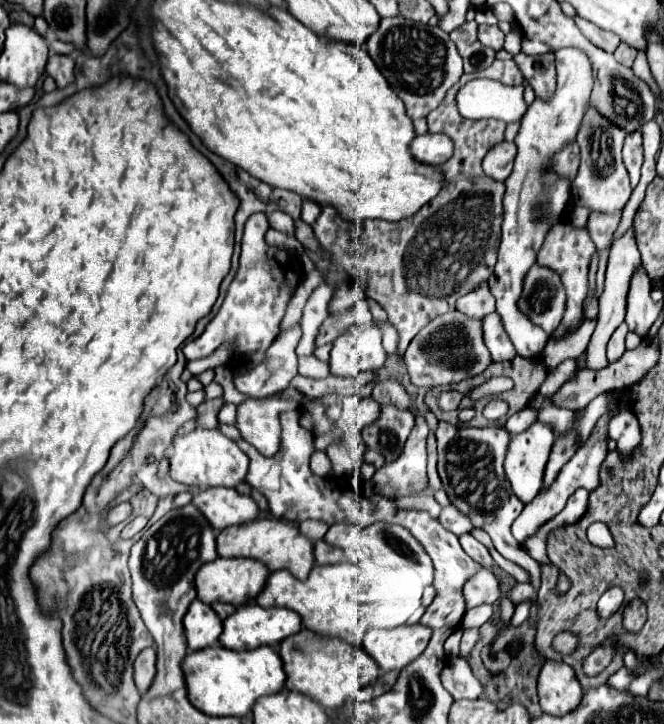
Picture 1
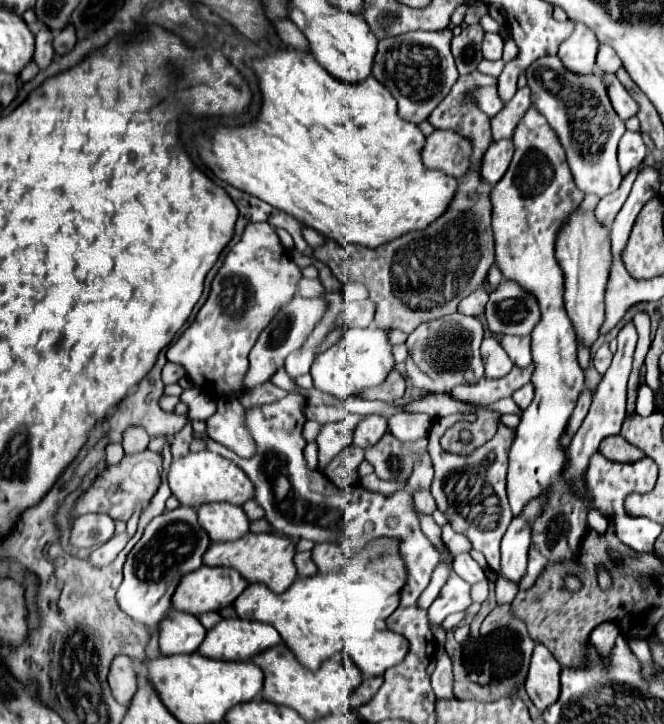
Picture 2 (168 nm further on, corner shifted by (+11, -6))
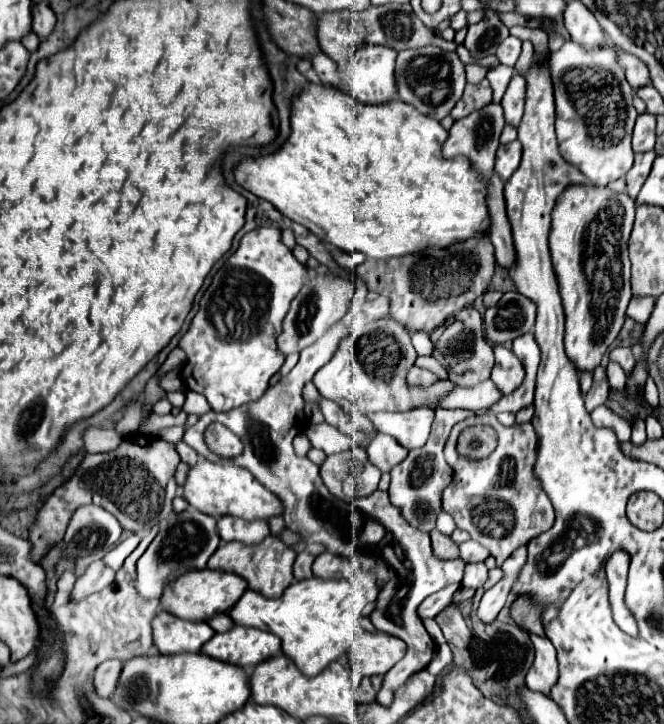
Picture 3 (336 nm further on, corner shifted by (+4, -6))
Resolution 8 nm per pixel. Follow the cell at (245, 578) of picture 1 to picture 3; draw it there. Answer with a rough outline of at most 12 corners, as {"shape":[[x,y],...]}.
{"shape":[[213,569],[167,585],[161,605],[183,619],[229,611],[245,579]]}

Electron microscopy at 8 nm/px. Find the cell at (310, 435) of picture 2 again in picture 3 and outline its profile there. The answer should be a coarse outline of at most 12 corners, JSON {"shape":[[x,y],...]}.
{"shape":[[304,433],[293,440],[293,447],[299,456],[305,456],[311,443]]}

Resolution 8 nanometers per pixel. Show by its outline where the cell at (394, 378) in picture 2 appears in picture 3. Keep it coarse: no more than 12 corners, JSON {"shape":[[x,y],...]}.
{"shape":[[411,367],[407,385],[425,389],[437,381],[431,371]]}

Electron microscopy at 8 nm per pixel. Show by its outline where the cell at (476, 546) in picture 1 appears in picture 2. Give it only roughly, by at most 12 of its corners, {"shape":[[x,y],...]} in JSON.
{"shape":[[468,553],[454,557],[454,571],[470,585],[486,579]]}

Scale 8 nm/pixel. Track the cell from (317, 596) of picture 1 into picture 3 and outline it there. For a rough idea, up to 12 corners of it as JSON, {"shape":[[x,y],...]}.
{"shape":[[349,579],[247,589],[233,623],[279,635],[305,675],[365,631]]}

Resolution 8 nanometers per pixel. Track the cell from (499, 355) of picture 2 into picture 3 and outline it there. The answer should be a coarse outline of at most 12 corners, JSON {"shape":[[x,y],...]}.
{"shape":[[495,345],[491,379],[507,395],[525,377],[511,349]]}

